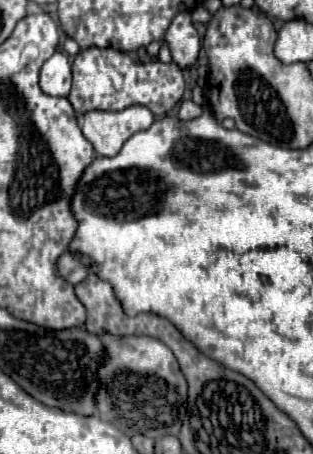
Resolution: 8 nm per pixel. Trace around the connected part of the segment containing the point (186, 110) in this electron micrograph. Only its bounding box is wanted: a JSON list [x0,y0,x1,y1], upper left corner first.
[179,101,201,121]

